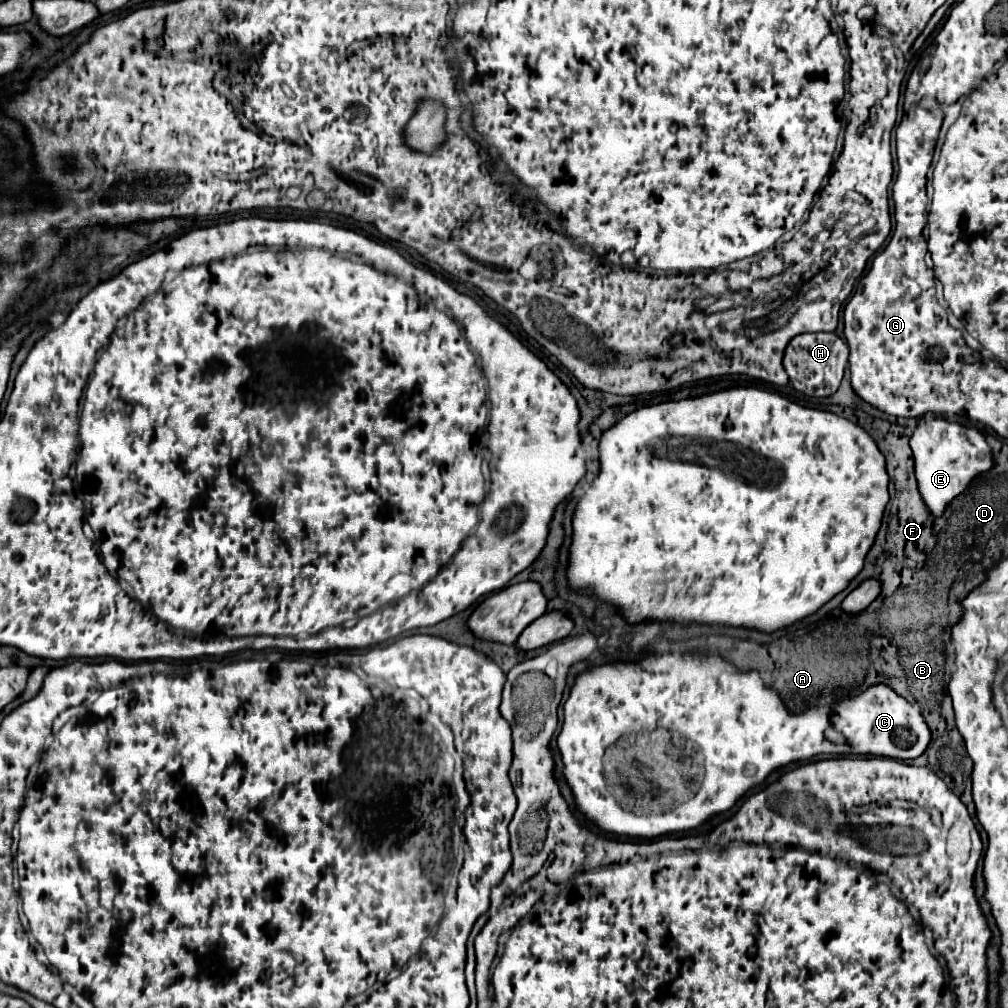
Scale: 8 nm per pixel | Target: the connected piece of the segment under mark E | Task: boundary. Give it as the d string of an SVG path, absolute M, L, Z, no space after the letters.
M943 415L922 419L910 437L910 447L914 451L918 491L932 517L942 517L952 499L962 495L978 475L994 467L992 449L984 435L974 427L964 427Z

